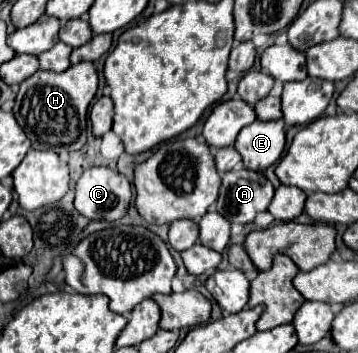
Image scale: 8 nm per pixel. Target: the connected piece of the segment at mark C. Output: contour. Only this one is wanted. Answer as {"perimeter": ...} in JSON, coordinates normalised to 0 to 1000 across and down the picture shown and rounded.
{"perimeter":[[[251,473],[212,518],[207,586],[246,620],[330,626],[352,609],[369,564],[363,513],[330,484]]]}

